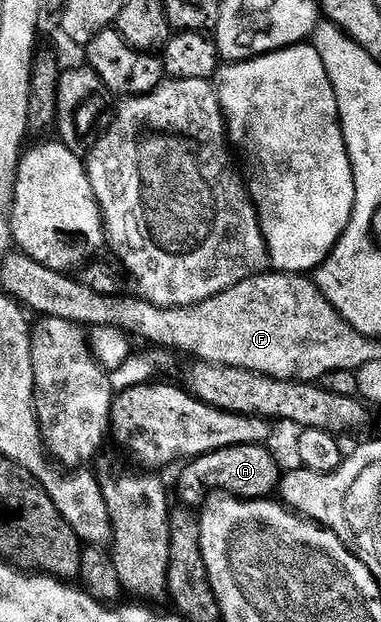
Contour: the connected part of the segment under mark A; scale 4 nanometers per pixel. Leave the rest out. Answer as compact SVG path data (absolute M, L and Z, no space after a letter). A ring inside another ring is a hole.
M294 432L275 435L270 439L268 446L269 449L272 448L272 455L265 445L246 444L226 447L191 459L182 466L184 468L178 476L175 494L177 501L183 507L190 507L191 499L188 498L188 490L192 490L192 486L200 486L200 490L196 490L196 499L200 502L211 490L220 490L216 492L243 501L259 501L271 497L279 487L282 477L280 471L283 473L296 471L303 467L303 462L298 449L298 438ZM278 467L281 469L279 472Z

